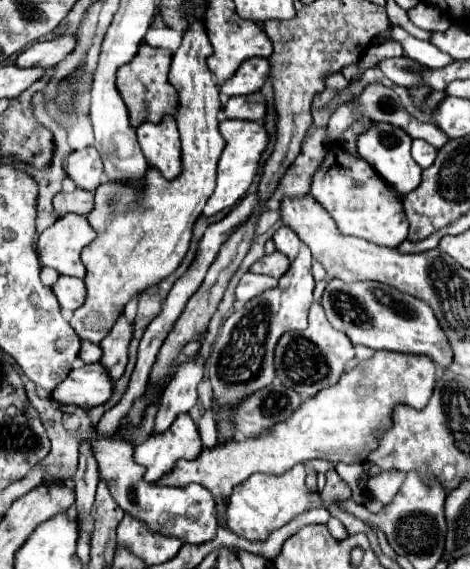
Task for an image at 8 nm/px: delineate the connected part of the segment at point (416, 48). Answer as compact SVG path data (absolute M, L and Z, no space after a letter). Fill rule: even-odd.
M396 27L392 31L390 39L400 41L408 57L412 57L418 63L424 63L430 69L440 69L440 67L446 67L448 63L454 61L450 55L440 53L440 49L436 49L432 43L426 43L426 41L420 41L420 39L408 35L408 31L404 31L402 27Z

